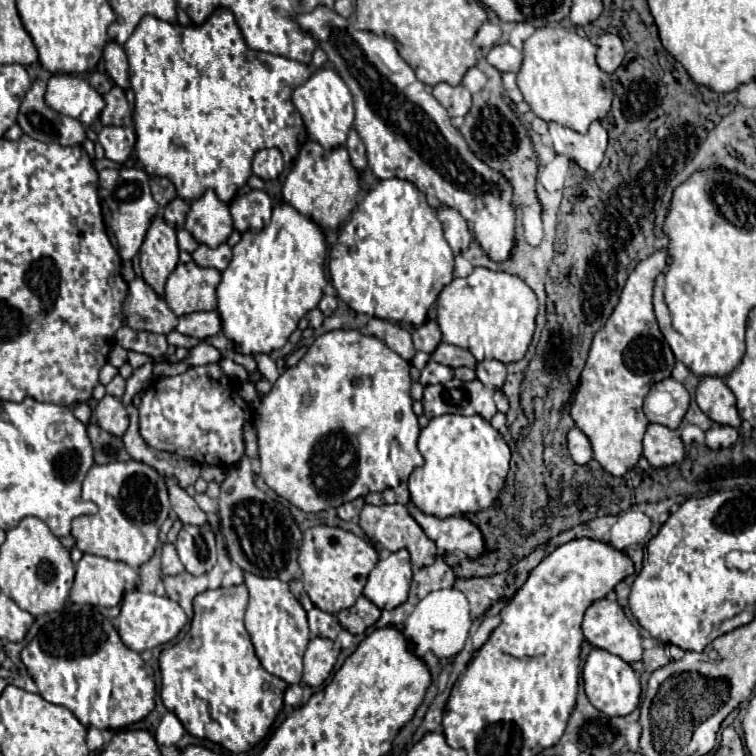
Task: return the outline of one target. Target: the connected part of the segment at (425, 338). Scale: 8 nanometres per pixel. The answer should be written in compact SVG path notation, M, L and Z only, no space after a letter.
M428 320L412 332L412 340L414 340L416 350L432 354L436 346L442 342L442 332L434 320Z

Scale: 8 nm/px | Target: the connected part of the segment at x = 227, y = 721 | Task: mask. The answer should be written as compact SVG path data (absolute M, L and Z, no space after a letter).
M244 584L230 588L216 588L196 596L190 630L178 644L160 654L164 706L180 718L180 722L192 736L216 742L231 754L250 751L268 735L270 726L274 724L282 708L282 696L286 690L286 682L268 674L254 652L250 634L244 628L246 604L248 604L248 590Z

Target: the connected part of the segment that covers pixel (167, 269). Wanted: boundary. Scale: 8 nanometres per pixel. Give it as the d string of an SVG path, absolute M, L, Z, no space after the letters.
M154 216L140 248L140 268L142 278L160 296L164 296L166 278L178 264L178 252L176 230L168 226L162 216Z

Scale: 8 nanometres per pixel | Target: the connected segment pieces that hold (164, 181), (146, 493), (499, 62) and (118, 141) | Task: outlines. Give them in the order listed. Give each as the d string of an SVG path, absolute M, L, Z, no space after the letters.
M158 176L150 178L150 188L152 188L152 196L160 204L160 208L164 208L168 202L172 202L176 198L176 190L168 178L158 178Z
M136 460L110 462L104 466L94 464L82 484L82 498L94 502L100 510L96 516L78 516L72 520L72 536L76 538L76 546L80 552L104 556L110 560L120 560L132 568L140 568L144 562L152 558L156 544L158 544L158 530L168 518L170 508L172 508L164 478L154 468L146 466L144 462L136 462Z
M510 44L494 46L486 56L488 64L492 64L500 72L518 72L522 66L522 58L522 52Z
M104 126L98 134L98 140L106 152L106 158L118 164L124 164L136 142L134 128L126 126Z

